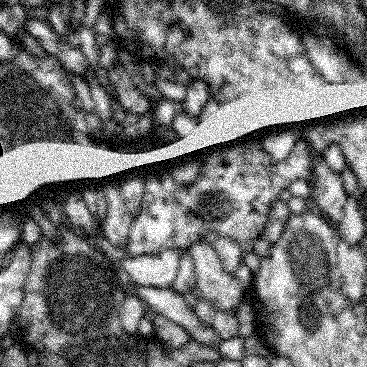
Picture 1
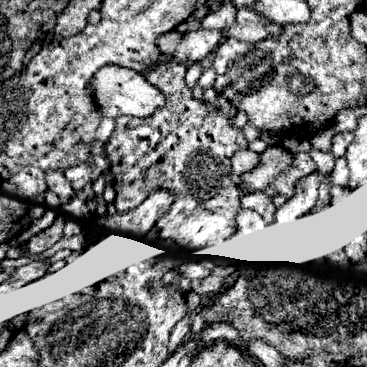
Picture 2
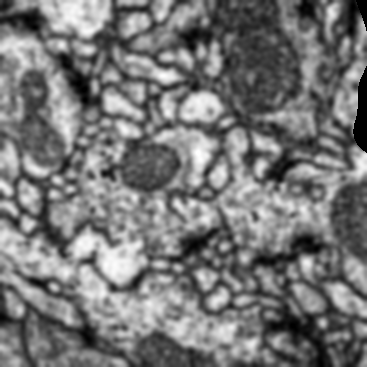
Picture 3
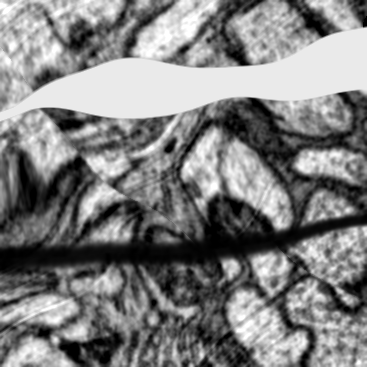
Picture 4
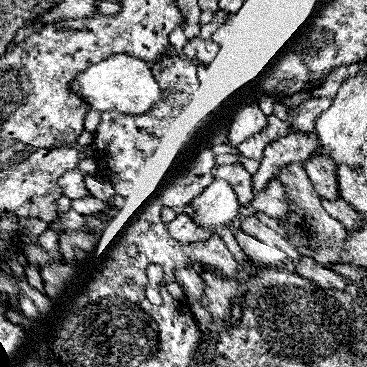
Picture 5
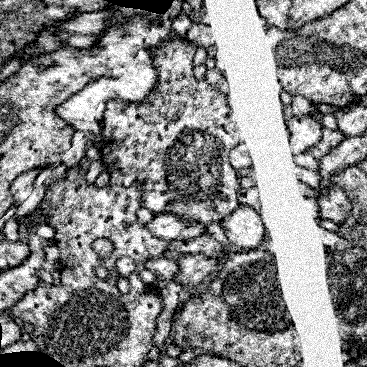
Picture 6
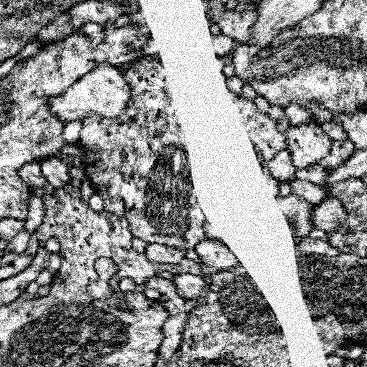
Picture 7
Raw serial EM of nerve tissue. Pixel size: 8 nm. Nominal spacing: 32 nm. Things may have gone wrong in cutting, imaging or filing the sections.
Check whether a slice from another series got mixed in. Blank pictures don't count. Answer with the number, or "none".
4

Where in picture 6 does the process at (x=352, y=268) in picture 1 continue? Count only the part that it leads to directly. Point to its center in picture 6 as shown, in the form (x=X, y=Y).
(x=274, y=9)

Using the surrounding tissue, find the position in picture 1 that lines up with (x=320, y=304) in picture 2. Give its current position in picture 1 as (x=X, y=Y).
(x=79, y=316)

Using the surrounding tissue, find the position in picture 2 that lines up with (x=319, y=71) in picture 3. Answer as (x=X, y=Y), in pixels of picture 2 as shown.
(x=269, y=348)

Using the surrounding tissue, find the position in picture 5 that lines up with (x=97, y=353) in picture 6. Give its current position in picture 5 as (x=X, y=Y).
(x=119, y=366)

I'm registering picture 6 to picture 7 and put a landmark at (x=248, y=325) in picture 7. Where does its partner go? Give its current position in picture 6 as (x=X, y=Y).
(x=248, y=319)

